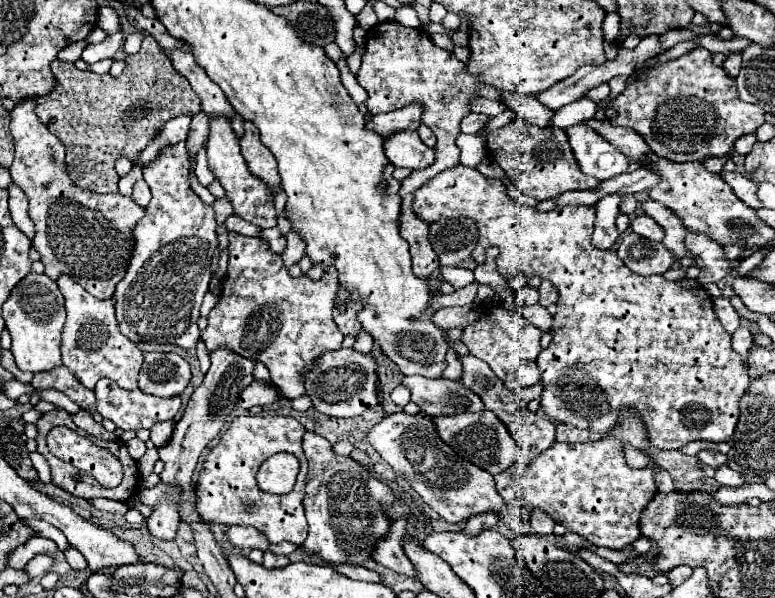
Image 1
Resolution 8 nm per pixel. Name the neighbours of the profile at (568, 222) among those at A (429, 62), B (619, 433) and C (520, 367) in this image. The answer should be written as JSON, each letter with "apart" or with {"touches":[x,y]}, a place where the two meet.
{"A":{"touches":[422,185]},"B":{"touches":[640,420]},"C":{"touches":[537,365]}}

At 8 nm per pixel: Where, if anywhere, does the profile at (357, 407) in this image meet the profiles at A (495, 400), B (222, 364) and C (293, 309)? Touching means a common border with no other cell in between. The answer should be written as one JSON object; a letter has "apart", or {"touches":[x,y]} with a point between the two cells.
{"A":"apart","B":"apart","C":{"touches":[313,364]}}

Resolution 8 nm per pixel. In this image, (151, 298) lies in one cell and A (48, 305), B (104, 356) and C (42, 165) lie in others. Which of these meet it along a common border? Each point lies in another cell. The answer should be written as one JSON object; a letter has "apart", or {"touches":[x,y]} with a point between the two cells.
{"A":"apart","B":{"touches":[118,325]},"C":{"touches":[130,253]}}

